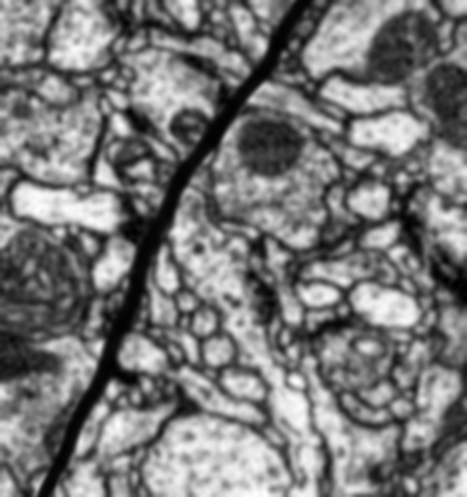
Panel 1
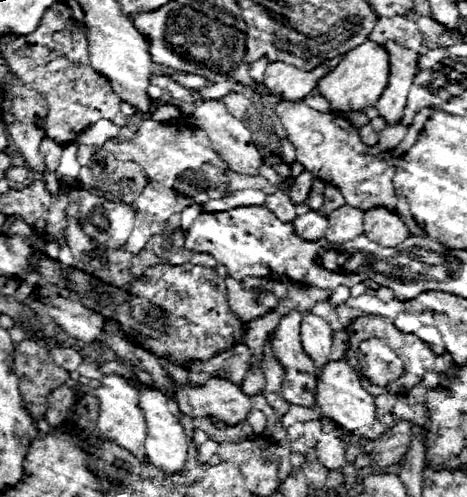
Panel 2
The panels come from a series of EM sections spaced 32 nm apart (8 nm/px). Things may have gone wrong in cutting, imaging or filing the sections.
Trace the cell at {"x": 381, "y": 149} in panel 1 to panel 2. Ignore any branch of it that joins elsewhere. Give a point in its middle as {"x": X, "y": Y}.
{"x": 166, "y": 445}

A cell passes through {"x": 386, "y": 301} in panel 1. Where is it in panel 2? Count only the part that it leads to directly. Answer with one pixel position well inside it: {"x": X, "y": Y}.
{"x": 340, "y": 394}

